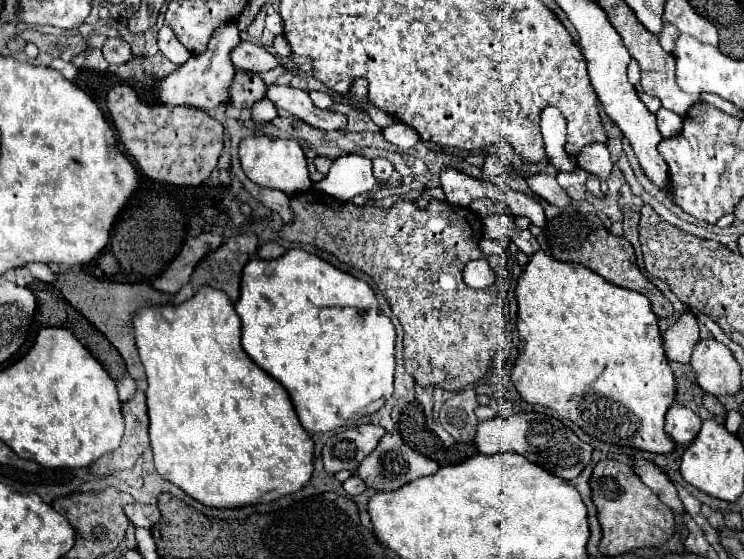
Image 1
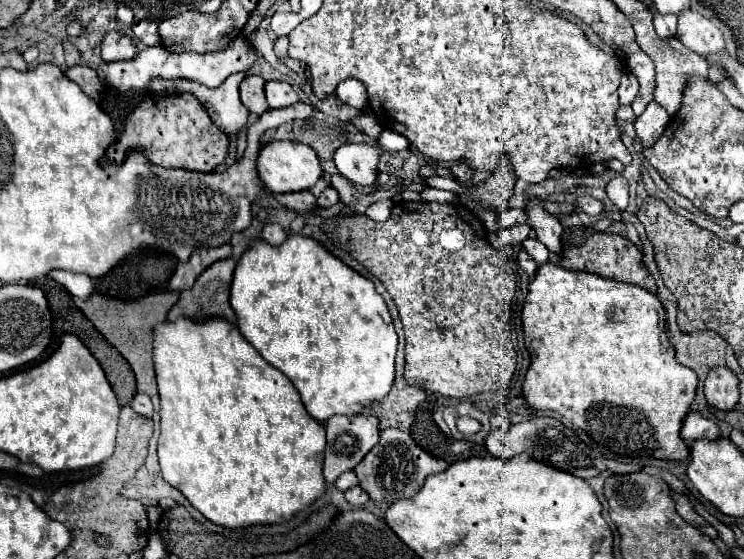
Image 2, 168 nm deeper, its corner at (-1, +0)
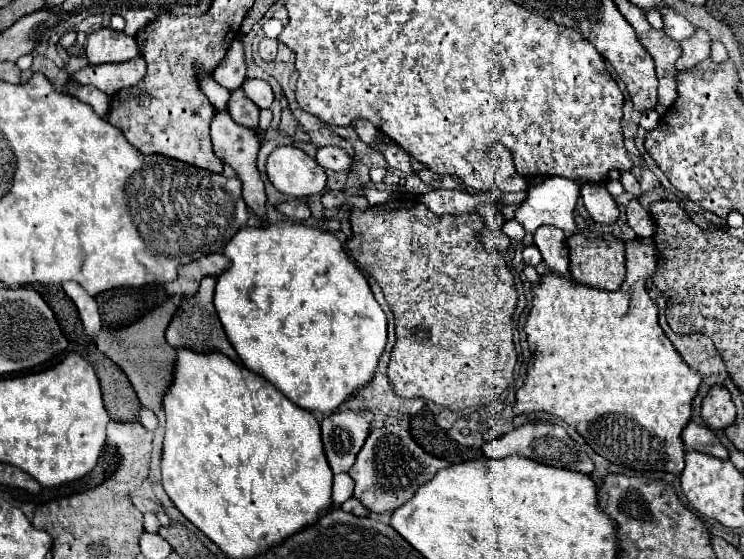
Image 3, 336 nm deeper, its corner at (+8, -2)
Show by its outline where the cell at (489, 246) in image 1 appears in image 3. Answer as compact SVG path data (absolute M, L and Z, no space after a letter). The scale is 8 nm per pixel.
M506 221L504 223L504 229L502 229L506 235L508 235L508 239L512 239L512 241L522 241L524 239L524 235L526 235L526 231L524 231L524 227L518 223L518 221Z

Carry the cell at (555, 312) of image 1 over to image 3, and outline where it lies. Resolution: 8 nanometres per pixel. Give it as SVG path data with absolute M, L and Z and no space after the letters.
M636 237L624 245L626 278L616 291L594 289L556 273L542 275L542 283L532 287L534 307L524 329L534 360L529 361L524 387L516 393L514 415L546 411L572 425L586 443L610 463L634 471L668 471L680 475L686 455L682 429L692 417L692 399L698 393L702 377L684 363L666 337L658 325L656 303L646 293L646 279L654 274L657 262L652 239Z

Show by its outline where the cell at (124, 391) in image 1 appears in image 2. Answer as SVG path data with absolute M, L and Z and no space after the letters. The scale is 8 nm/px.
M135 393L133 399L131 399L131 403L129 403L129 407L131 407L133 411L145 415L145 417L151 417L151 415L153 415L151 399L149 399L149 395L145 395L145 393Z

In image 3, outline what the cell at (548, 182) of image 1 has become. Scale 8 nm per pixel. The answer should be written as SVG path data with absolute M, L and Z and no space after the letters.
M584 185L582 199L596 223L614 223L620 217L620 209L604 185Z

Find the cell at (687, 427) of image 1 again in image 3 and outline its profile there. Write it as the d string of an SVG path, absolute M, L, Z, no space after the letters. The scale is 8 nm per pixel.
M696 421L688 423L688 427L682 433L682 439L684 439L686 451L700 451L700 453L718 457L722 461L728 459L728 449L720 443L720 439L714 435L714 431L710 431L708 427L704 427Z

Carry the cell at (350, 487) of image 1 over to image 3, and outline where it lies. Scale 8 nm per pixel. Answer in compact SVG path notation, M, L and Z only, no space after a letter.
M350 497L348 501L344 501L344 503L340 505L340 509L342 509L342 511L348 511L348 513L354 513L354 515L358 515L358 517L370 515L370 511L368 511L360 501L356 501L354 497Z

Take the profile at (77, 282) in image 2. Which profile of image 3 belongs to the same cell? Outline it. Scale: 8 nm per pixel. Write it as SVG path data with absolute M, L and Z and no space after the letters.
M66 281L62 283L66 295L76 303L80 319L84 323L84 329L88 333L88 337L92 339L92 343L96 343L96 335L102 329L102 321L100 321L100 313L98 313L98 305L94 301L94 297L90 297L78 283L74 281Z

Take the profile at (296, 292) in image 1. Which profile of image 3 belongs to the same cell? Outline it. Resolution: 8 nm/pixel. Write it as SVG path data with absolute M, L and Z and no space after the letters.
M278 221L278 223L266 225L266 227L242 227L224 247L224 255L230 259L232 267L228 271L224 271L216 281L214 307L222 321L224 331L228 335L228 341L232 343L232 347L240 355L242 363L250 371L256 371L258 375L268 379L276 389L280 389L296 405L300 405L308 411L318 411L318 413L334 413L342 401L346 401L358 387L364 387L374 377L378 359L386 345L386 315L384 315L380 303L374 299L364 273L356 267L356 263L348 257L342 243L332 233L318 231L318 229L302 225L302 223L290 223L290 221Z

